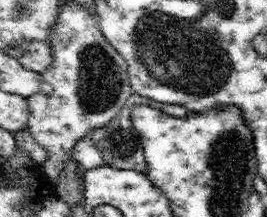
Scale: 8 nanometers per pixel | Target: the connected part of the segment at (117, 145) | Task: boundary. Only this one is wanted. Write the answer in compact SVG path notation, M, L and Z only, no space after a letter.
M133 93L126 100L117 117L104 127L92 130L91 138L102 154L104 164L110 167L136 170L145 173L145 162L141 136L133 127L131 116L136 105L148 105L156 108L154 100Z

